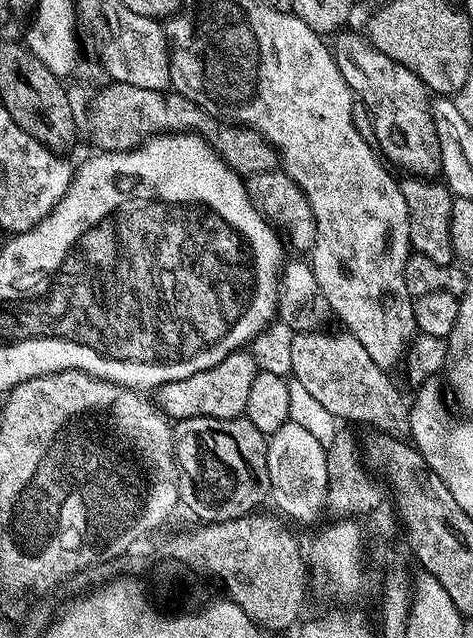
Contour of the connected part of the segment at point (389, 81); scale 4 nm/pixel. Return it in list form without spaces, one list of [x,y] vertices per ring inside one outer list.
[[[345,32],[332,35],[333,59],[339,72],[343,72],[343,80],[347,80],[347,84],[359,99],[360,105],[362,102],[369,106],[369,114],[373,117],[371,138],[376,149],[394,167],[402,166],[409,170],[405,172],[410,175],[436,175],[441,165],[441,157],[427,98],[425,102],[426,86],[417,79],[415,72],[411,72],[403,63],[396,62],[390,54],[379,52],[379,48],[372,46],[364,33],[343,33]]]

